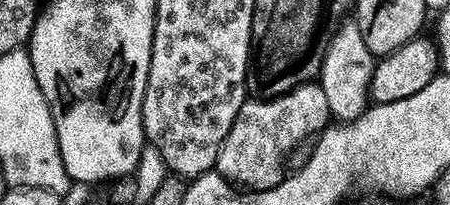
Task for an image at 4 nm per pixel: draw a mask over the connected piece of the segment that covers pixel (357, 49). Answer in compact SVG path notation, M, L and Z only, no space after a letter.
M344 21L338 29L330 35L327 49L323 51L323 63L319 69L317 85L325 92L325 100L329 100L331 118L345 123L360 118L369 105L371 77L377 58L369 52L355 21Z

